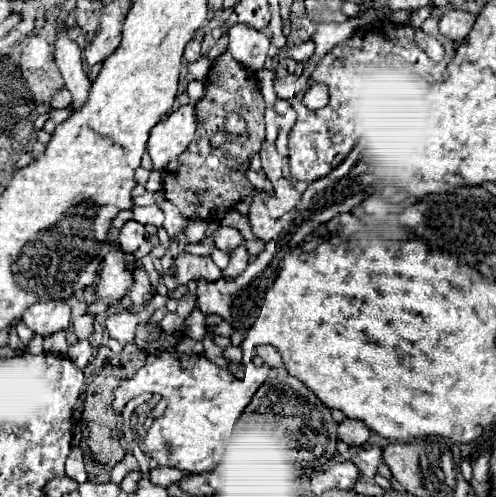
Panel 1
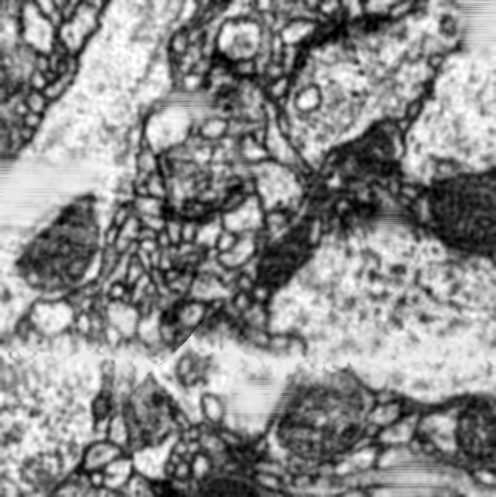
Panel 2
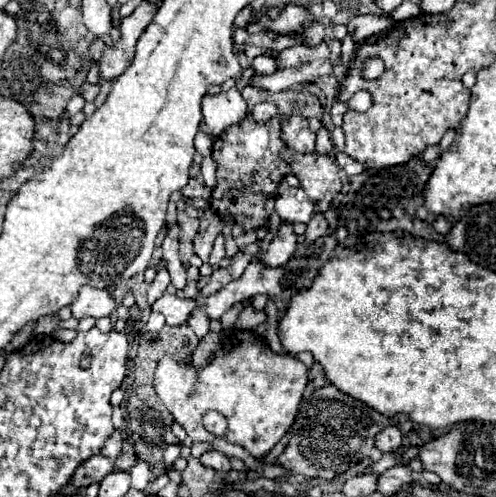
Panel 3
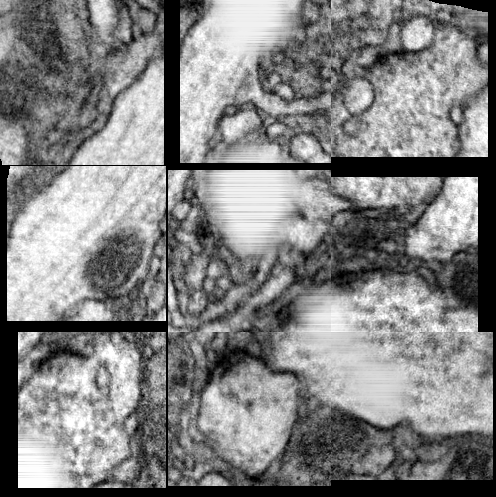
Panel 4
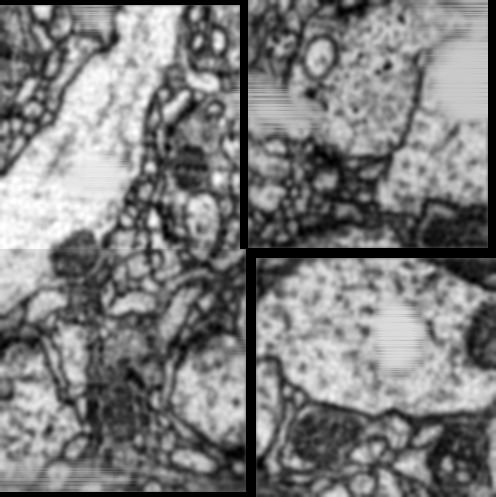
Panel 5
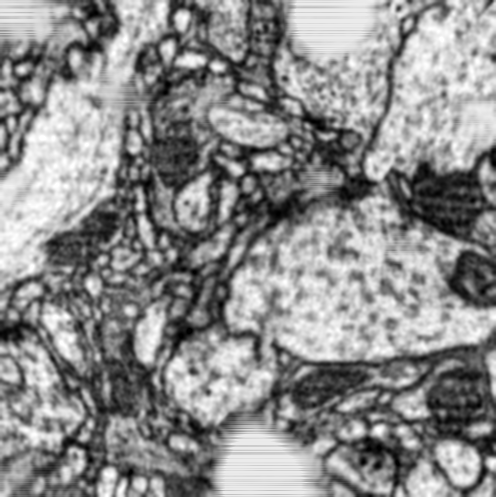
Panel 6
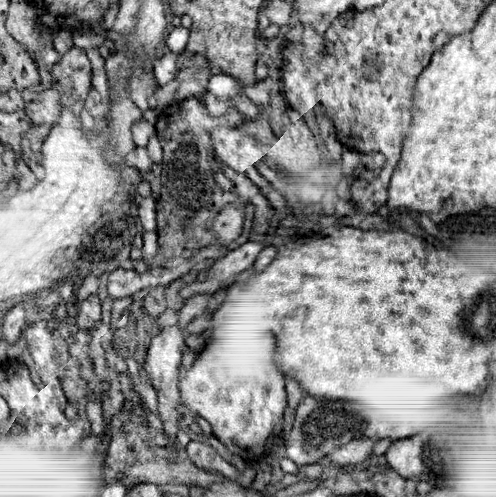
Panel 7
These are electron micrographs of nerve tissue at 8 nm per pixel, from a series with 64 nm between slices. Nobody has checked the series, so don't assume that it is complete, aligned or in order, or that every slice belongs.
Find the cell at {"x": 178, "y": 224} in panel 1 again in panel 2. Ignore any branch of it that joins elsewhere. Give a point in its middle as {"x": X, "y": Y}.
{"x": 175, "y": 223}

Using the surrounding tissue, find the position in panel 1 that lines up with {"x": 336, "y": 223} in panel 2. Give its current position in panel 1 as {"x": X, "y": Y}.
{"x": 303, "y": 248}

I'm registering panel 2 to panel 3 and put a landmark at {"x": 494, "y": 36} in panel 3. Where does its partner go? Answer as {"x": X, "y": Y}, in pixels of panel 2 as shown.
{"x": 457, "y": 14}

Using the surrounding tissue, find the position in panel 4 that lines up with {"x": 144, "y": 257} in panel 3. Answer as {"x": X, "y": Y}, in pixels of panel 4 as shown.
{"x": 143, "y": 269}

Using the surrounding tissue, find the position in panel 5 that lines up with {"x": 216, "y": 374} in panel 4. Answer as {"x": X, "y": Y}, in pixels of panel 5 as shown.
{"x": 190, "y": 350}

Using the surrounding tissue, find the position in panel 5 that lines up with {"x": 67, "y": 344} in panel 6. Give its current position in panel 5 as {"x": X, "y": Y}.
{"x": 71, "y": 362}

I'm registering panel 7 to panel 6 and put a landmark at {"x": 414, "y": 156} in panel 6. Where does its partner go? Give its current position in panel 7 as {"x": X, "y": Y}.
{"x": 437, "y": 187}

